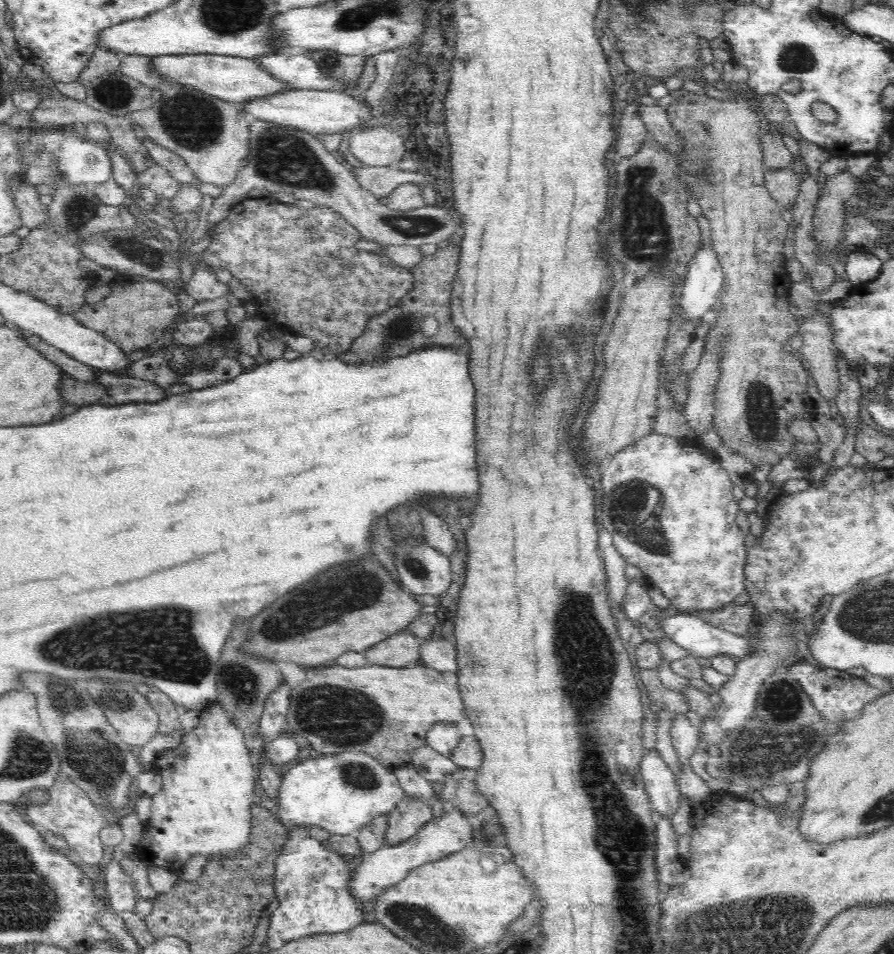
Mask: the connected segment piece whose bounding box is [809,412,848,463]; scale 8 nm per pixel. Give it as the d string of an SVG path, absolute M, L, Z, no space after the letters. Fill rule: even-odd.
M816 412L809 422L820 440L817 459L820 463L832 462L838 446L845 440L848 428L845 424L839 425L833 417Z

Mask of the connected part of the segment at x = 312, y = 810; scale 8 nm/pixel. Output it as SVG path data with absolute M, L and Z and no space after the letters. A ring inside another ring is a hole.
M340 752L293 763L281 776L278 798L267 799L263 808L272 812L286 830L318 827L331 834L350 835L374 818L393 812L404 798L391 767L385 767L366 752Z

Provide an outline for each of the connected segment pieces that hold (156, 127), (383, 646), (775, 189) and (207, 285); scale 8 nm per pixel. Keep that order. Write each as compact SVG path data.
M175 82L166 84L162 93L162 99L152 106L128 112L125 117L136 122L152 142L181 156L200 182L221 188L232 184L236 174L246 166L249 154L251 119L243 111L243 104L202 96L204 92Z
M407 630L398 631L365 650L369 664L384 667L410 667L420 660L420 638Z
M791 167L769 170L764 173L766 188L776 202L784 207L795 203L795 199L798 196L800 179Z
M201 266L197 269L194 267L194 274L189 278L186 290L196 301L209 301L228 295L228 285L218 281L212 269Z

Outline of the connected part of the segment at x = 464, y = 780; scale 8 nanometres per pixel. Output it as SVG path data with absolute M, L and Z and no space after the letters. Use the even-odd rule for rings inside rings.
M459 767L445 782L433 784L435 796L445 807L460 809L464 817L474 816L489 806L476 787L476 778L474 769Z

